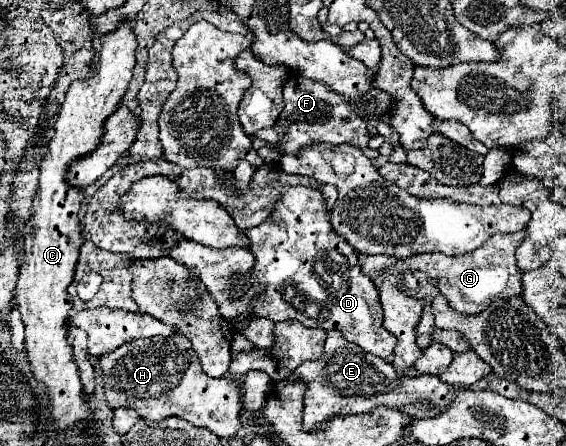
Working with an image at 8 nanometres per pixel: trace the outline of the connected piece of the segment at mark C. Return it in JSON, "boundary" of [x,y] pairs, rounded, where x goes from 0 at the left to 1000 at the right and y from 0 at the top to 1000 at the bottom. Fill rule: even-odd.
{"boundary":[[[216,49],[208,67],[198,76],[187,81],[170,76],[163,90],[163,112],[170,117],[170,130],[163,139],[166,170],[159,179],[138,179],[120,197],[92,305],[85,314],[85,341],[78,345],[67,377],[71,417],[57,448],[60,480],[53,484],[49,507],[39,520],[42,574],[35,592],[35,623],[28,637],[32,695],[46,731],[46,762],[42,762],[46,794],[64,852],[85,865],[85,883],[92,892],[92,937],[99,942],[95,955],[102,964],[120,964],[134,946],[141,942],[159,946],[163,937],[163,924],[148,901],[138,825],[131,812],[127,776],[117,753],[120,749],[117,722],[127,695],[117,646],[131,628],[141,552],[148,543],[145,502],[138,489],[148,448],[145,422],[170,408],[191,377],[205,368],[205,359],[216,345],[226,341],[247,287],[244,260],[230,251],[223,238],[212,238],[212,224],[226,202],[226,184],[237,157],[240,85],[233,76],[230,49]],[[194,256],[198,265],[191,265]],[[117,386],[120,386],[120,404],[117,404]]]}

